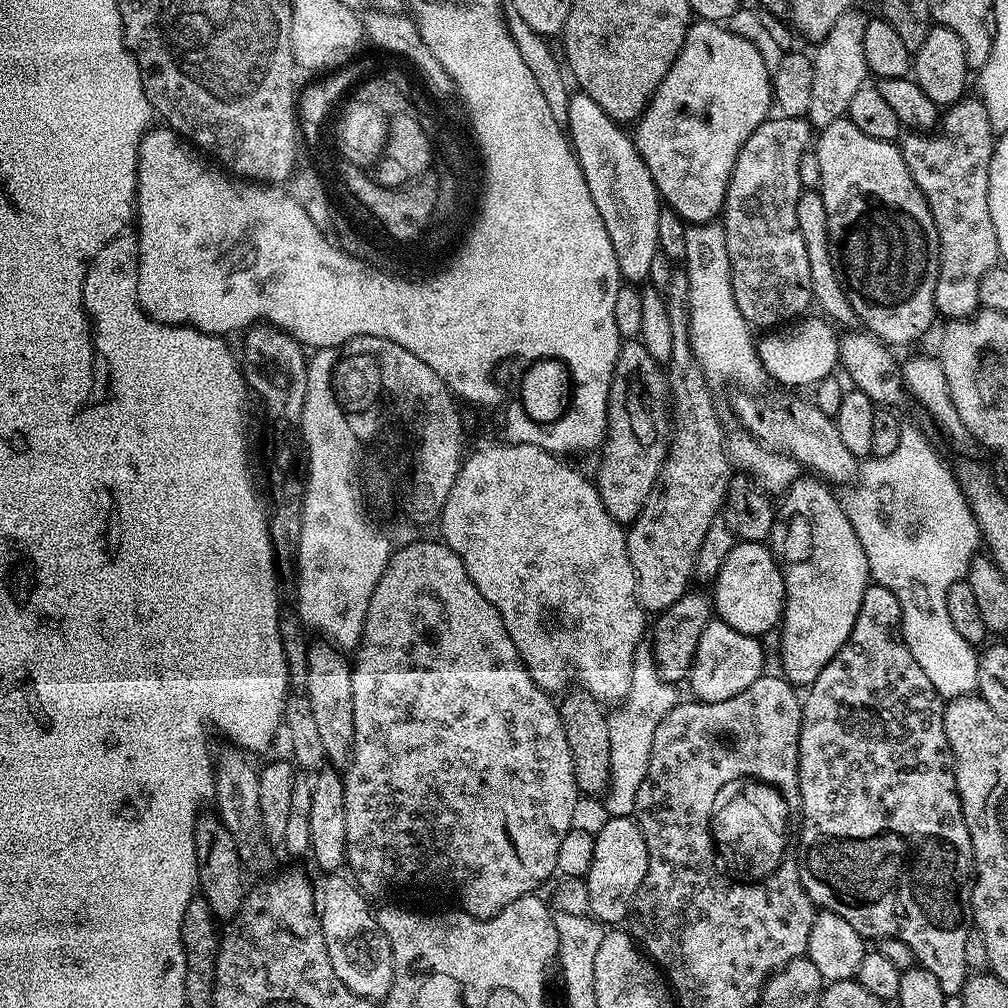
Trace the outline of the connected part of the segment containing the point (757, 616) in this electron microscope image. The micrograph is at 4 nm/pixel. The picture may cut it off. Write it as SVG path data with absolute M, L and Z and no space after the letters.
M740 540L726 554L726 562L722 562L722 570L714 581L714 612L719 619L725 620L734 630L742 634L750 634L757 638L764 635L772 627L781 623L784 615L784 579L780 573L780 566L772 554L771 547L759 540Z

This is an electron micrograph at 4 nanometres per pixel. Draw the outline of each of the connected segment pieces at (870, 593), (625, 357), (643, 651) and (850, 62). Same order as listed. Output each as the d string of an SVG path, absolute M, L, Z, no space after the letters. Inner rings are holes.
M875 582L869 583L866 594L862 594L862 606L858 606L858 614L854 618L854 630L850 630L850 638L826 662L822 674L807 689L802 700L802 722L798 738L798 786L800 787L800 803L798 811L804 815L800 824L800 840L798 836L798 863L800 865L800 881L806 894L817 909L838 914L838 918L846 918L858 934L869 941L897 940L906 942L916 956L916 964L930 970L934 978L938 978L938 986L942 986L942 994L946 998L959 997L968 981L970 969L966 964L965 943L967 934L974 928L972 919L972 881L974 865L972 862L972 843L970 830L966 830L966 818L962 814L960 795L956 785L956 767L950 750L950 742L946 738L944 725L945 701L934 690L930 678L918 662L914 662L914 654L906 646L900 634L900 607L898 598L886 590L886 586Z
M628 338L618 350L618 362L610 382L608 429L599 449L600 465L594 483L606 506L606 514L619 524L628 526L644 509L646 498L656 484L658 474L668 456L672 434L668 378L661 361L650 358L639 339Z
M641 642L634 650L630 690L607 713L610 726L610 778L602 801L608 816L632 816L635 813L638 786L642 786L642 778L646 778L646 770L650 766L654 730L658 730L658 722L662 722L662 718L666 718L666 714L670 714L672 707L678 703L676 691L673 685L666 683L662 674L658 674L651 643Z
M849 10L841 14L838 22L826 34L826 38L815 45L816 52L812 56L814 66L814 87L810 89L810 106L806 117L813 129L825 128L830 122L841 119L850 106L850 98L865 87L870 73L866 66L866 50L862 50L862 38L866 38L866 26L869 17L857 10Z

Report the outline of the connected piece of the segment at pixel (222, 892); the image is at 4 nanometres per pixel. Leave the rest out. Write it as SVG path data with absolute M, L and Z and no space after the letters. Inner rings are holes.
M201 814L196 817L194 830L194 850L196 851L196 882L199 895L210 906L213 917L217 921L231 922L238 914L246 895L244 876L246 869L238 858L238 846L234 846L234 838L230 838L230 830L215 814Z

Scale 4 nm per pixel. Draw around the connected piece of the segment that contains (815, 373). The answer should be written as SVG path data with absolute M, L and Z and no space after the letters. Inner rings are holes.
M797 319L785 323L775 330L769 331L769 336L759 337L756 353L762 362L765 375L770 381L777 380L788 388L804 388L815 386L820 380L833 375L840 364L840 342L838 332L827 319L806 320Z

